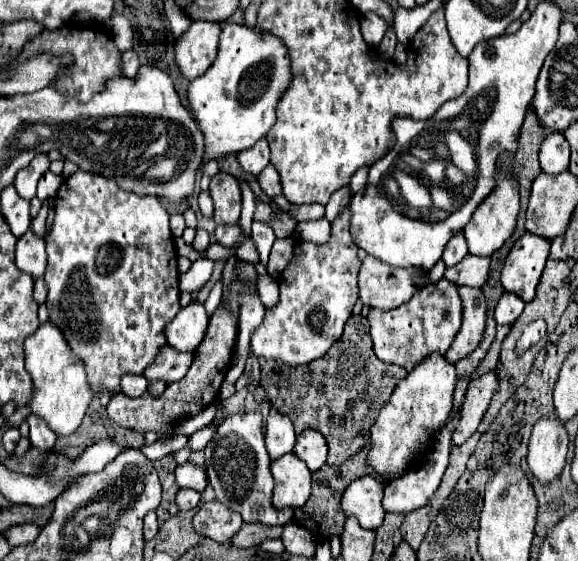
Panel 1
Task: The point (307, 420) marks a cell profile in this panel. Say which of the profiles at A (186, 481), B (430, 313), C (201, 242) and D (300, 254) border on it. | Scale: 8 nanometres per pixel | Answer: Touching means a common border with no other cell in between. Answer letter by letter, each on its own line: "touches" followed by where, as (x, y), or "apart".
A: apart
B: touches (375, 352)
C: apart
D: touches (315, 359)

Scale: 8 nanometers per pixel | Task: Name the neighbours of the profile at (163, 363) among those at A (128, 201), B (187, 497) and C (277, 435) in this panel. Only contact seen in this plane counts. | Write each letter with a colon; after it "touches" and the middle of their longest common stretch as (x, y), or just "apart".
A: touches (155, 358)
B: apart
C: apart

